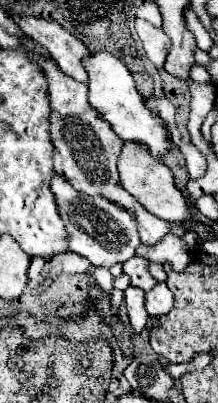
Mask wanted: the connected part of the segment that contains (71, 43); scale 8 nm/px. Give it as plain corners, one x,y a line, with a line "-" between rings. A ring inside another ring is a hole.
22,17
16,23
28,37
40,41
40,45
48,49
50,57
56,59
56,63
68,77
80,83
88,83
88,71
82,63
84,53
88,53
88,49
76,37
72,37
72,33
64,31
58,23
44,21
40,17

